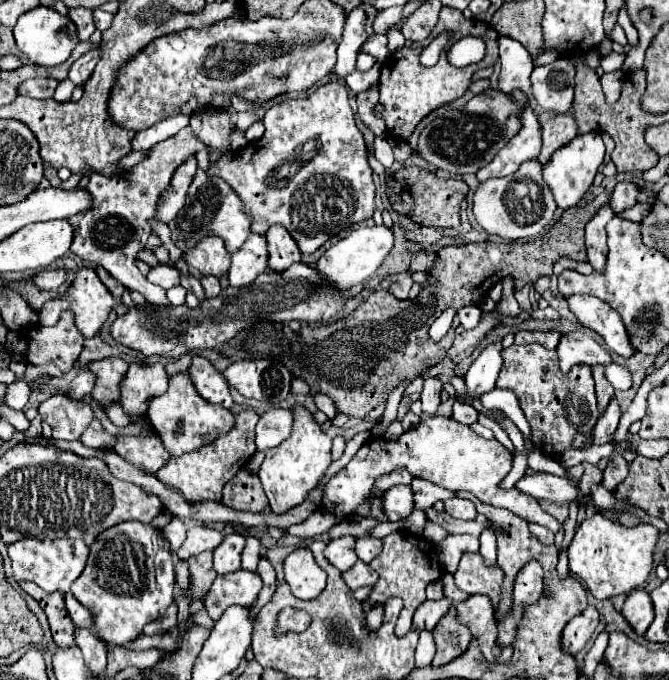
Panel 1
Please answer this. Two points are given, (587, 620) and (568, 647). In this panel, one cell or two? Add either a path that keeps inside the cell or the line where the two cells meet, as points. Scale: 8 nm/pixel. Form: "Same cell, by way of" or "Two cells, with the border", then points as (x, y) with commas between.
Same cell, by way of (570, 630), (566, 646)

